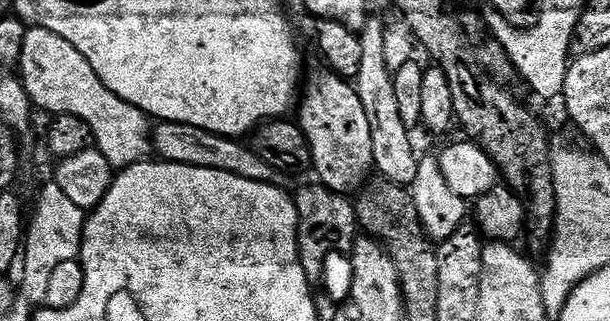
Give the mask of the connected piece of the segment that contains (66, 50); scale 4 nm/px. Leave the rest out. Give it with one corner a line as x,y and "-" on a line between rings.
29,29
22,44
18,77
37,111
49,110
52,116
69,114
86,120
92,129
95,149
104,153
113,168
143,162
153,153
150,135
154,126
148,115
134,108
134,104
114,96
70,40
62,40
62,36
49,30

